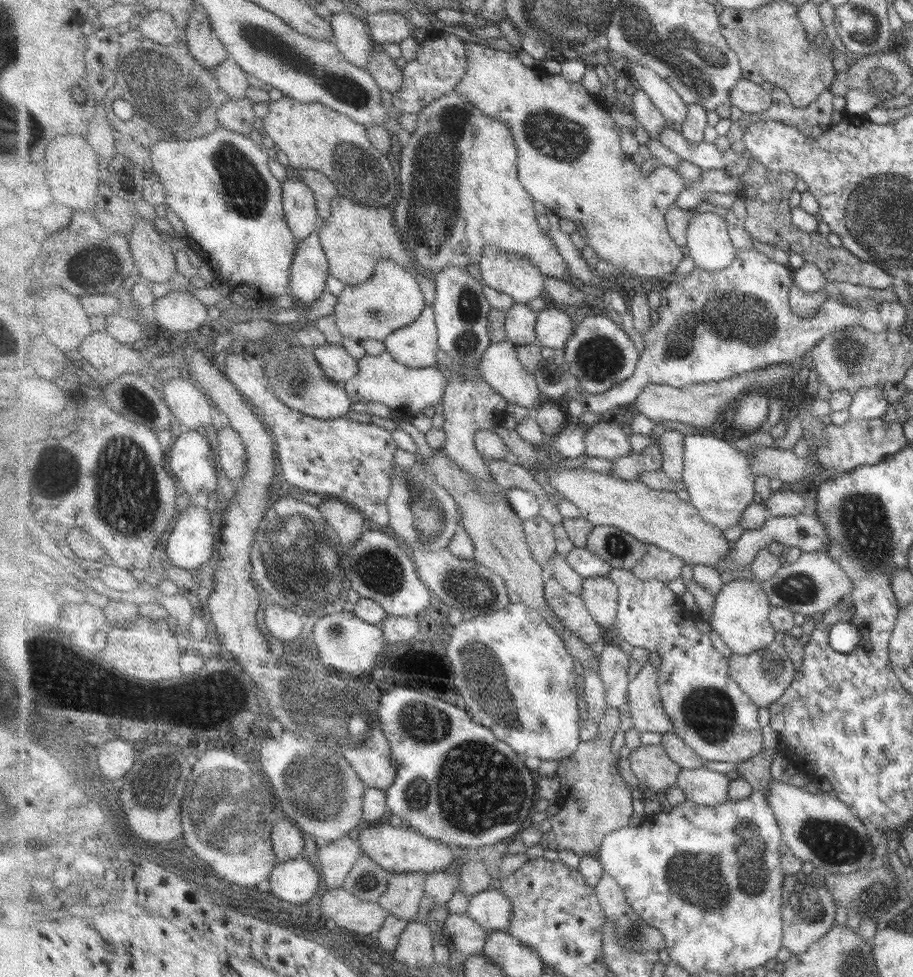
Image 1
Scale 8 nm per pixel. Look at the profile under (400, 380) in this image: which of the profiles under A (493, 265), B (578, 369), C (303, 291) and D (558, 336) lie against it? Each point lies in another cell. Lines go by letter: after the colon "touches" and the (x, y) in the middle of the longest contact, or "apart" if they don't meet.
A: apart
B: apart
C: apart
D: apart

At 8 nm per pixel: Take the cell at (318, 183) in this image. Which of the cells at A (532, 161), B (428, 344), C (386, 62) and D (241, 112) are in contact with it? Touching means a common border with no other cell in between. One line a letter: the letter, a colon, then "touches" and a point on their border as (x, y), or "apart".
A: apart
B: apart
C: apart
D: apart

